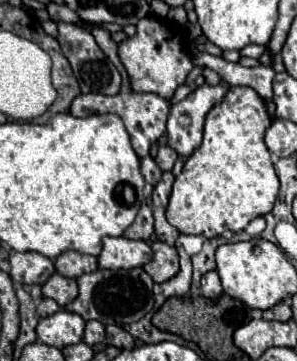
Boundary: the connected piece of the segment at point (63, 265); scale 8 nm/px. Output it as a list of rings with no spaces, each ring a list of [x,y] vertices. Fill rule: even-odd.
[[[67,250],[61,256],[57,256],[55,258],[55,268],[57,268],[59,274],[63,274],[67,278],[79,278],[87,270],[83,254],[79,254],[75,250]]]

